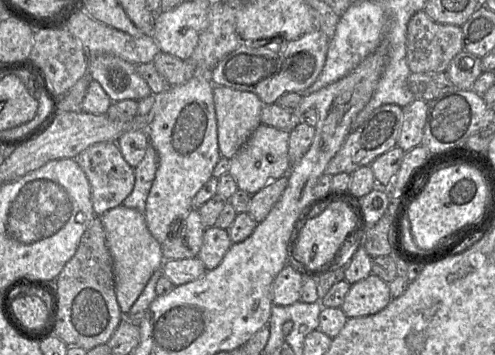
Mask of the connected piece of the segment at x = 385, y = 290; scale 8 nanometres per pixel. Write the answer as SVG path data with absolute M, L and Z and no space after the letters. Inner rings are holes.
M371 273L350 285L341 309L348 318L378 313L392 300L389 283Z

